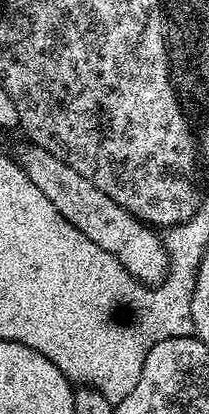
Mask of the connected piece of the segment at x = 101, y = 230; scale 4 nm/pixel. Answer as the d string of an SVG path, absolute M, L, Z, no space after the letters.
M25 145L25 150L18 154L18 161L23 166L26 176L40 191L46 200L58 208L58 212L67 222L74 224L86 240L94 240L98 248L110 252L118 259L139 282L146 286L155 286L168 276L168 253L164 251L161 235L153 227L139 222L126 208L114 204L106 192L94 188L86 176L78 176L70 164L58 160L40 146Z

